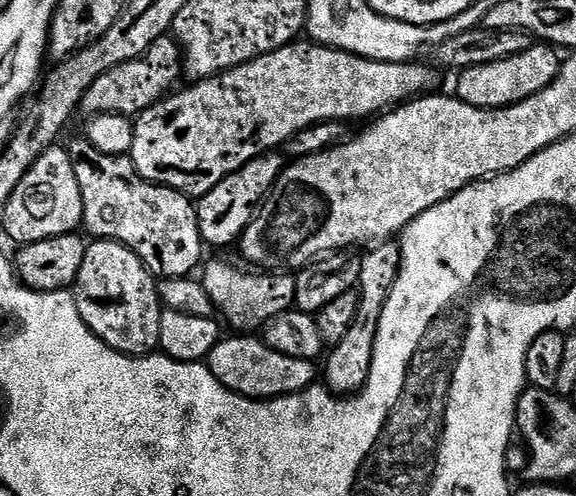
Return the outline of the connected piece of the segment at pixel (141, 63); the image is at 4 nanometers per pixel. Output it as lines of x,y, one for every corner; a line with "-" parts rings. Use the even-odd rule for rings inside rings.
163,37
158,39
152,46
150,46
149,51
146,54
141,55
139,59
133,59
132,61
128,61
124,65
116,65
116,69
108,69
108,73
104,73
104,77
96,77
96,81
92,81
92,85
88,89
88,93
84,93
84,97
82,98
82,105
80,108
81,114
86,114
86,117
93,117
95,115
124,115
127,117
137,117
142,114
142,112
149,109
149,107
154,106
155,103
158,102
159,99
171,94
174,82
179,78
180,80
184,75
184,52
178,42
177,39
173,37

